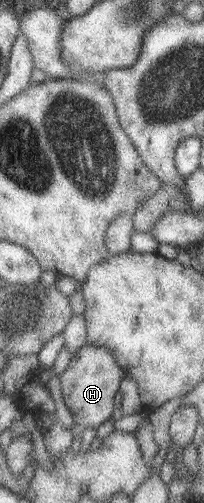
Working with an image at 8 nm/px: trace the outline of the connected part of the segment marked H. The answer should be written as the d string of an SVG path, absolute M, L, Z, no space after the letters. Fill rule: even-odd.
M84 344L78 348L59 374L62 401L72 415L73 423L82 429L96 429L114 414L114 395L124 377L110 352L104 347Z

